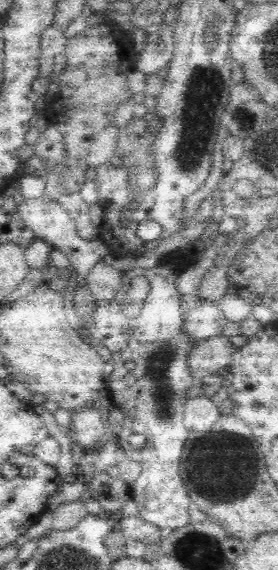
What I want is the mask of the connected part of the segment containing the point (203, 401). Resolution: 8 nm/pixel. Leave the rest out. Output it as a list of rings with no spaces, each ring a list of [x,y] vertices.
[[[205,395],[188,397],[183,405],[185,408],[183,423],[190,438],[192,430],[206,432],[220,417],[219,408]]]

